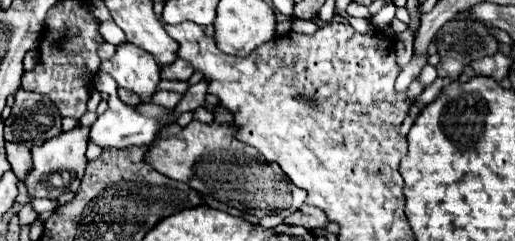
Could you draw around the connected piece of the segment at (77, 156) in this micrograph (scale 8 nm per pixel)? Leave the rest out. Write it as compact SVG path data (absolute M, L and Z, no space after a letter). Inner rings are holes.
M76 126L70 132L62 132L42 146L32 148L34 158L34 170L26 178L26 188L32 198L50 198L56 200L64 192L74 192L84 176L88 158L86 158L86 146L88 146L88 126ZM58 174L58 176L56 176Z

